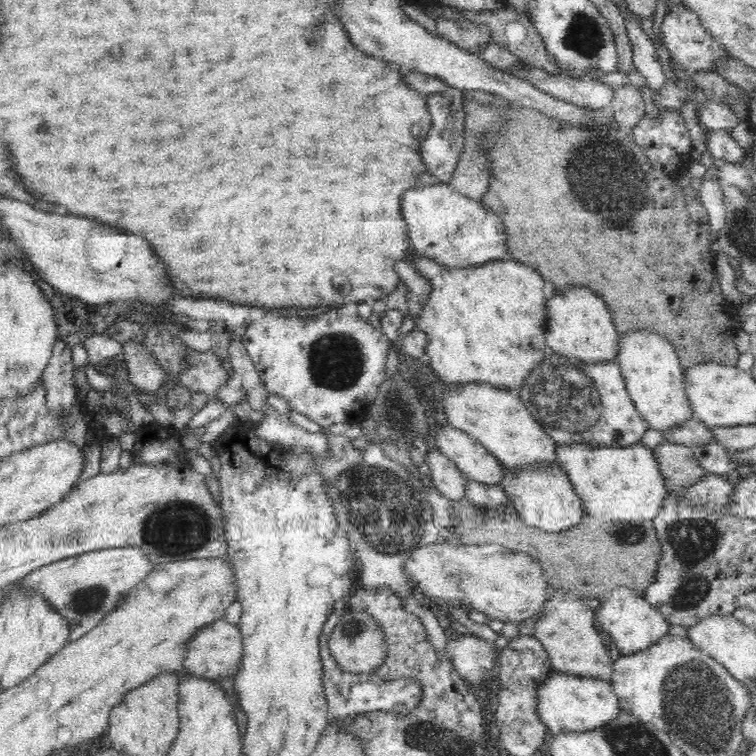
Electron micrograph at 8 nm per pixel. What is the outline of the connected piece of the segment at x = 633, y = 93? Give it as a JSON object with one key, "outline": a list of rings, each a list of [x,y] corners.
{"outline":[[[624,86],[616,89],[611,108],[614,111],[614,118],[617,120],[617,124],[623,131],[632,132],[646,118],[644,100],[641,92],[634,86]]]}

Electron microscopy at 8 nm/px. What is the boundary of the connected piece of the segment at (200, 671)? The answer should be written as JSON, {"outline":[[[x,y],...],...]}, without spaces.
{"outline":[[[220,619],[202,628],[197,636],[190,640],[183,671],[217,681],[219,678],[226,679],[238,675],[242,658],[244,658],[244,635],[240,627],[238,624],[230,624],[225,619]]]}

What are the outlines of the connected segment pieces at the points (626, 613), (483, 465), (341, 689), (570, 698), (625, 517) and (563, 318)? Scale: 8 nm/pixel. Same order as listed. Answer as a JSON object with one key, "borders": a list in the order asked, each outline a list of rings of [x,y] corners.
{"borders":[[[[616,587],[610,590],[605,600],[600,608],[596,610],[597,623],[610,634],[622,655],[634,655],[636,652],[644,652],[670,634],[668,618],[657,606],[647,602],[638,590]]],[[[444,424],[433,426],[436,431],[435,442],[438,450],[452,459],[469,480],[499,486],[506,478],[506,466],[482,443],[472,439],[464,431]]],[[[336,614],[328,618],[324,624],[322,636],[320,636],[320,654],[324,663],[324,687],[327,700],[328,713],[332,718],[349,720],[352,716],[382,710],[384,712],[396,712],[405,714],[418,708],[424,700],[424,686],[420,680],[412,678],[398,678],[394,680],[383,680],[378,673],[354,674],[348,672],[338,665],[338,659],[332,657],[332,651],[328,648],[328,638],[332,636],[340,617]]],[[[552,672],[546,683],[542,682],[537,692],[538,713],[548,725],[551,736],[564,732],[592,732],[605,728],[620,716],[623,708],[610,683],[602,680],[570,676],[566,672]]],[[[558,444],[556,463],[562,467],[584,503],[588,518],[612,523],[653,521],[670,493],[660,471],[656,453],[642,444],[628,448],[606,448],[588,444]]],[[[574,288],[566,296],[554,295],[548,300],[547,344],[558,356],[583,364],[617,362],[621,334],[608,304],[588,288]]]]}

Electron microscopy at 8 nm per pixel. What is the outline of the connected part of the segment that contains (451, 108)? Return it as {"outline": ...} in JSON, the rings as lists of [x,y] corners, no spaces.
{"outline":[[[449,87],[443,94],[435,93],[428,96],[430,113],[432,113],[433,128],[430,140],[426,141],[426,148],[422,148],[422,158],[426,158],[428,172],[436,176],[442,183],[450,183],[457,164],[461,161],[460,155],[464,145],[463,92],[454,87]]]}

